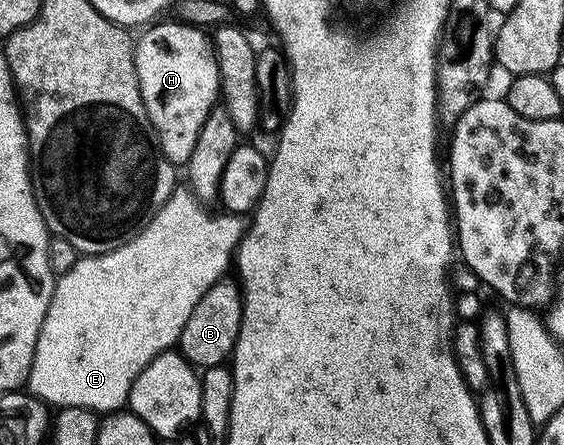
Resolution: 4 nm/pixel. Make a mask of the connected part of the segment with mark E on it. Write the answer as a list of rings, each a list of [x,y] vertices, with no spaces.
[[[176,195],[170,202],[166,204],[165,207],[159,211],[156,215],[156,219],[152,219],[152,223],[142,234],[139,235],[132,243],[128,243],[124,247],[120,247],[116,251],[111,253],[105,253],[99,257],[82,257],[76,263],[76,267],[72,267],[72,271],[68,271],[68,275],[63,277],[58,277],[56,284],[54,286],[54,294],[52,295],[52,307],[48,307],[48,319],[44,319],[44,331],[40,331],[40,343],[36,343],[36,359],[32,363],[32,371],[30,372],[30,379],[28,382],[28,389],[31,389],[33,396],[37,400],[41,401],[43,405],[47,407],[53,407],[55,410],[60,409],[71,409],[72,407],[80,407],[81,409],[91,409],[93,413],[99,415],[109,415],[111,413],[117,413],[119,411],[125,410],[129,403],[129,395],[132,391],[133,384],[136,383],[137,379],[140,377],[141,373],[144,372],[146,368],[154,360],[157,359],[162,353],[166,353],[173,350],[175,346],[181,342],[182,332],[184,327],[188,327],[188,319],[192,319],[192,311],[196,311],[196,306],[200,304],[200,299],[204,299],[204,295],[208,295],[210,290],[210,285],[208,281],[204,278],[198,277],[198,208],[200,208],[200,202],[197,197],[193,195],[187,195],[187,197],[182,197],[182,195]]]

